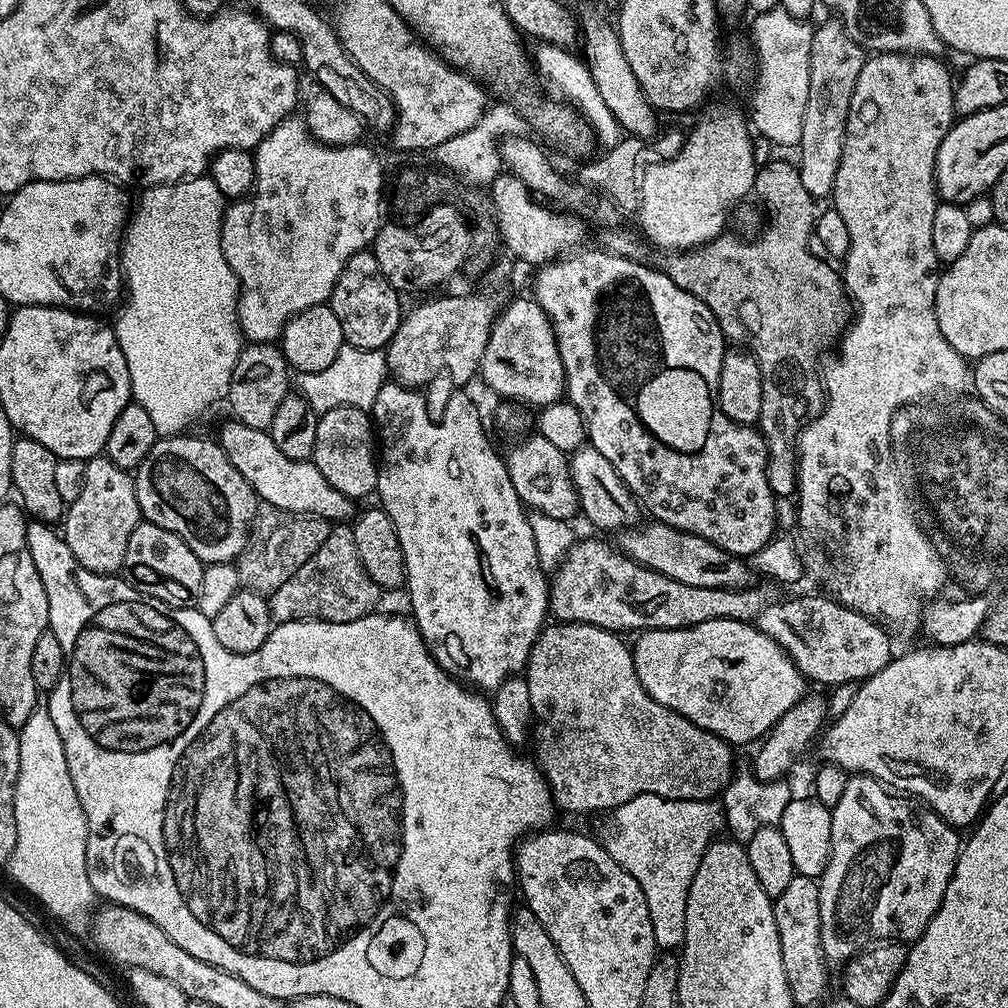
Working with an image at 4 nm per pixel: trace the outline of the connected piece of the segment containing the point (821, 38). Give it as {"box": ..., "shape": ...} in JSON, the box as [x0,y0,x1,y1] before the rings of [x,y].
{"box":[798,18,866,198],"shape":[[[831,18],[825,22],[821,28],[817,27],[812,33],[812,45],[810,46],[810,98],[806,102],[806,114],[802,114],[802,138],[798,145],[798,153],[800,152],[800,160],[798,159],[798,167],[800,177],[802,178],[802,186],[806,186],[806,190],[814,198],[831,197],[832,187],[834,186],[834,178],[838,174],[838,166],[842,162],[842,146],[844,145],[844,135],[846,134],[846,122],[848,121],[848,111],[850,110],[850,98],[854,94],[854,82],[858,82],[858,74],[862,74],[862,66],[866,59],[865,49],[858,46],[858,42],[854,42],[854,38],[850,38],[850,34],[846,34],[843,24],[839,19]]]}

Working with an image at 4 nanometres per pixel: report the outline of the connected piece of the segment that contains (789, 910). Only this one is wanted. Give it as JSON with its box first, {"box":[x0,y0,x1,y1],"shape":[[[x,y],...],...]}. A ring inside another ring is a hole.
{"box":[772,875,829,1006],"shape":[[[796,875],[790,878],[786,890],[775,897],[772,909],[774,922],[778,926],[778,942],[782,942],[782,966],[786,966],[786,982],[790,982],[790,994],[797,1006],[804,1004],[819,1005],[825,999],[828,988],[829,961],[824,959],[822,938],[820,937],[820,885],[815,879]]]}

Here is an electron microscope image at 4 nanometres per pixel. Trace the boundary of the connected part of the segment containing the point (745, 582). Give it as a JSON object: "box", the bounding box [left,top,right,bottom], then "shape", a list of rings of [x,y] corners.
{"box":[618,522,754,588],"shape":[[[659,522],[637,523],[619,533],[618,547],[624,555],[638,562],[643,568],[654,570],[658,574],[666,574],[666,578],[674,578],[674,582],[682,582],[686,586],[702,586],[703,588],[751,588],[754,571],[747,559],[730,554],[714,542],[702,538],[693,532],[678,530],[669,524]]]}

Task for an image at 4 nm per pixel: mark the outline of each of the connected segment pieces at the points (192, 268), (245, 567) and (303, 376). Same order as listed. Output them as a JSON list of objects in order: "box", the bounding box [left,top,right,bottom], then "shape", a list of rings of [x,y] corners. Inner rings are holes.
[{"box":[114,175,242,438],"shape":[[[211,175],[195,176],[189,180],[179,180],[176,184],[154,184],[143,189],[140,201],[135,201],[134,211],[122,233],[120,245],[120,270],[122,284],[126,289],[128,305],[120,312],[120,317],[114,320],[114,331],[118,338],[118,346],[122,346],[122,354],[126,358],[126,366],[130,370],[130,386],[132,387],[132,400],[140,403],[142,411],[148,415],[147,423],[157,431],[160,438],[167,438],[180,433],[188,428],[211,404],[216,404],[225,399],[230,390],[230,378],[234,374],[234,366],[240,357],[242,347],[242,333],[240,331],[240,315],[236,307],[240,301],[240,283],[230,266],[226,262],[222,250],[222,222],[226,198],[222,190],[213,182]]]},{"box":[235,506,333,594],"shape":[[[264,506],[256,513],[252,530],[242,554],[235,561],[240,575],[240,583],[245,589],[261,594],[270,594],[282,586],[299,570],[302,562],[326,542],[333,525],[320,516],[310,516],[303,512],[287,512],[281,508]]]},{"box":[294,342,389,414],"shape":[[[347,342],[338,350],[334,362],[326,366],[326,370],[317,372],[301,372],[295,377],[294,384],[299,395],[306,398],[309,409],[321,414],[336,407],[354,407],[371,410],[382,386],[389,379],[388,358],[383,348],[366,350]]]}]

